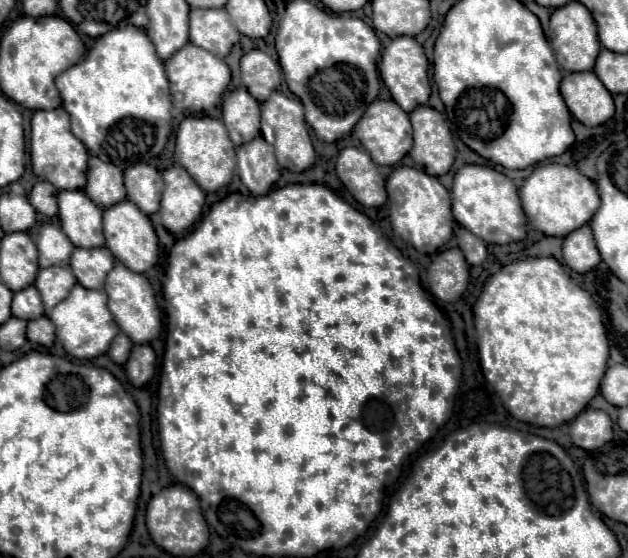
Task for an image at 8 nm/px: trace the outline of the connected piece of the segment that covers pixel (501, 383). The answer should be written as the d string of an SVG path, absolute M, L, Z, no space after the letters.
M530 257L506 265L485 262L471 267L470 275L478 275L477 280L461 299L446 307L462 317L466 339L478 345L486 389L498 395L508 413L518 421L538 427L560 427L572 421L598 393L609 358L607 329L592 295L572 283L554 257Z

